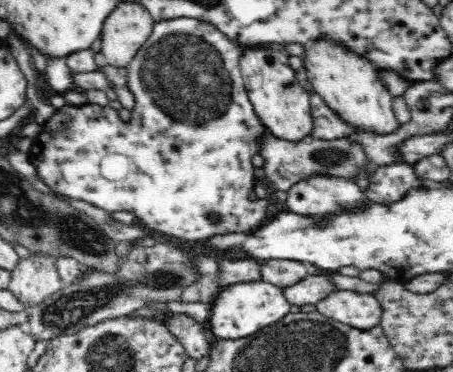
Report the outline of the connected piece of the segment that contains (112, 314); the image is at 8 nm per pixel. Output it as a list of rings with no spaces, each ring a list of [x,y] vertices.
[[[138,242],[121,262],[117,273],[111,275],[104,271],[91,271],[81,282],[65,285],[45,301],[27,308],[30,334],[36,342],[50,340],[79,333],[83,328],[106,320],[129,316],[136,309],[147,307],[151,301],[178,301],[183,288],[197,278],[192,263],[179,248],[165,243],[147,247]]]

